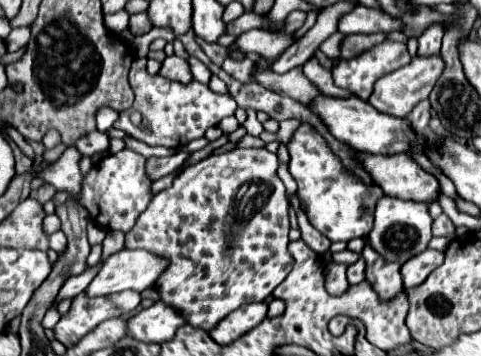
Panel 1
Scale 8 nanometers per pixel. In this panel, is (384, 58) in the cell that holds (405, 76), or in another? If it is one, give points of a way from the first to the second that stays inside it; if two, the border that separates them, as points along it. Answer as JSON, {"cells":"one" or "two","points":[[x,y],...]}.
{"cells":"two","points":[[368,100],[376,81],[379,81],[384,75],[392,71],[397,71],[400,67],[404,67],[404,65],[409,65],[413,57]]}

